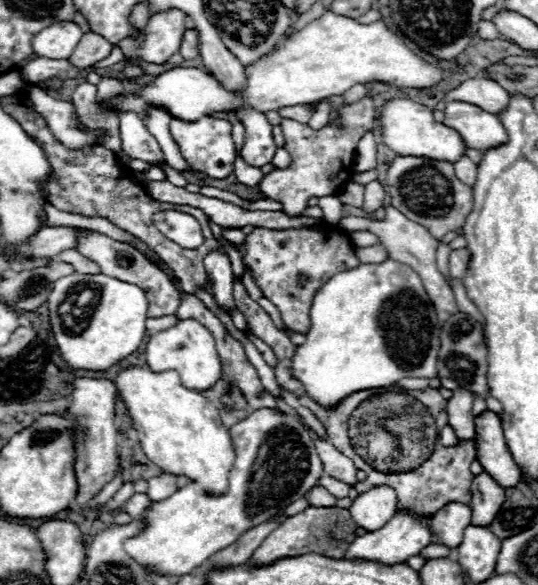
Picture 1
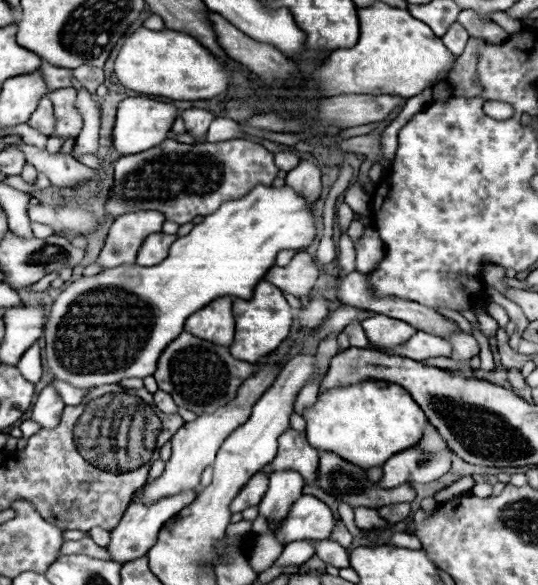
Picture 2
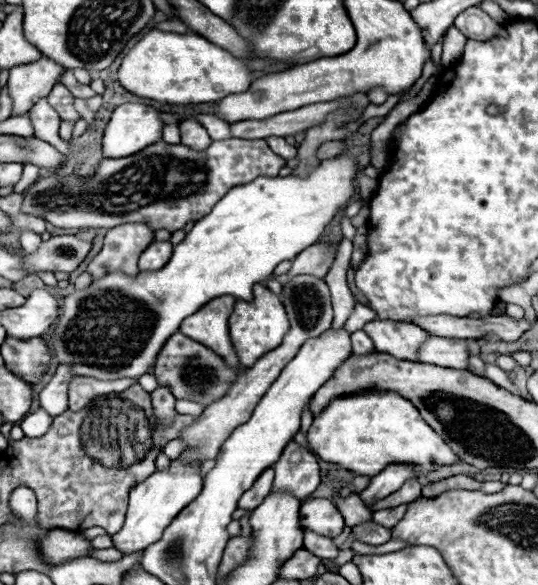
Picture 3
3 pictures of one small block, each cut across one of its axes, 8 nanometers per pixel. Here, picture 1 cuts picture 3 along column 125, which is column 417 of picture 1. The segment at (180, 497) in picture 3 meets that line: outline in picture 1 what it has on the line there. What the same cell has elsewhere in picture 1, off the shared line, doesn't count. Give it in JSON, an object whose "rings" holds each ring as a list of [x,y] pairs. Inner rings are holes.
{"rings":[[[396,514],[380,530],[368,532],[368,534],[356,538],[350,544],[350,548],[346,550],[344,558],[370,560],[370,562],[380,562],[380,564],[386,564],[386,566],[394,566],[398,562],[406,562],[410,556],[416,556],[428,544],[430,544],[430,518],[426,518],[422,522],[416,522],[410,514]]]}

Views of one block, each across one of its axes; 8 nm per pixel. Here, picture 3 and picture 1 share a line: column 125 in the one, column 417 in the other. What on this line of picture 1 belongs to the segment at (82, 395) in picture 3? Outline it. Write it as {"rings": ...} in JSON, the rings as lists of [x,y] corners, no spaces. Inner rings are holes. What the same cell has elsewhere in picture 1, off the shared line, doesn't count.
{"rings":[[[402,378],[398,382],[400,388],[406,390],[426,390],[426,388],[442,388],[440,378]]]}

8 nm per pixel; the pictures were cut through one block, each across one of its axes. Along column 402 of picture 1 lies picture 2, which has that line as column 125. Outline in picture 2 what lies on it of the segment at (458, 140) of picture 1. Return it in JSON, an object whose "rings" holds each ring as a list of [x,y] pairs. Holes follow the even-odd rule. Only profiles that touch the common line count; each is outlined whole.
{"rings":[[[148,98],[122,100],[118,104],[118,116],[116,116],[114,134],[112,134],[114,150],[124,156],[128,152],[142,152],[144,148],[152,148],[152,144],[160,144],[168,136],[174,118],[176,118],[176,108],[170,104],[162,104]]]}

